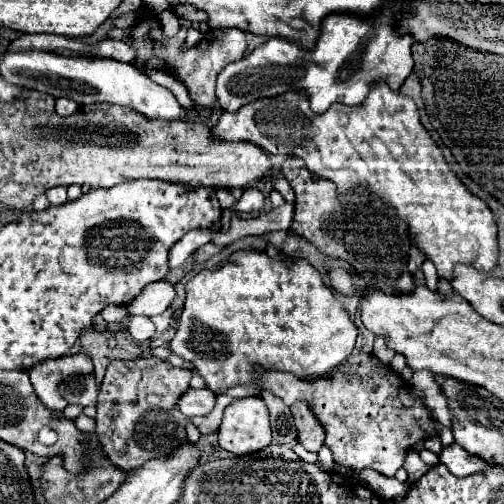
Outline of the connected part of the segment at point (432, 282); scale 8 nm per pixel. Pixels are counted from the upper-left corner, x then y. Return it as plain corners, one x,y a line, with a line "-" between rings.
424,261
422,264
422,271
425,277
426,286
433,291
437,291
438,274
434,264
431,261

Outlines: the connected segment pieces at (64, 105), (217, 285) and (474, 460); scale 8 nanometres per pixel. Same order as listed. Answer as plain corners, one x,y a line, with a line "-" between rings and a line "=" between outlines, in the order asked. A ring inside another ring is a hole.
57,98
55,110
57,110
59,116
71,116
77,110
77,102
73,102
69,98
=
237,252
231,260
235,262
223,262
219,264
217,268
209,268
209,270
203,270
199,274
195,274
187,284
187,298
185,298
185,306
183,306
183,314
181,314
181,320
179,320
179,330
175,332
173,340
169,342
171,350
181,356
183,360
191,362
193,368
197,370
197,374
201,374
201,378
205,380
205,386
207,390
211,390
215,396
217,394
225,394
227,388
231,386
237,386
237,384
255,384
261,388
261,384
255,380
255,374
257,370
281,370
281,372
291,372
295,374
297,378
307,378
307,376
319,376
319,374
327,374
331,368
335,368
337,364
341,364
343,360
347,360
353,352
353,346
355,346
355,338
357,338
357,326
353,324
353,320
349,318
349,312
345,310
345,306
333,296
331,288
325,286
321,274
303,258
299,260
287,260
287,262
279,262
279,260
273,260
269,258
265,252
=
459,444
443,448
443,452
441,452
439,458
441,458
441,464
445,464
449,468
449,472
455,474
455,476
459,476
459,478
467,478
467,476
479,474
487,466
483,458
465,452
465,448
461,448

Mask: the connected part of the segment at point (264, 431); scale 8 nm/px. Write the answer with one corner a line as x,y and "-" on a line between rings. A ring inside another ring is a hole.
259,396
233,400
219,426
219,446
235,456
263,450
271,444
269,412

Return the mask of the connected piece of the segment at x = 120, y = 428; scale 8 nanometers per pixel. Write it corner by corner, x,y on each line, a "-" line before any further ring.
157,358
115,360
109,364
97,400
95,432
115,466
129,472
147,460
167,456
167,452
173,452
171,448
187,440
187,418
177,412
177,396
189,388
191,374
187,368
173,368

